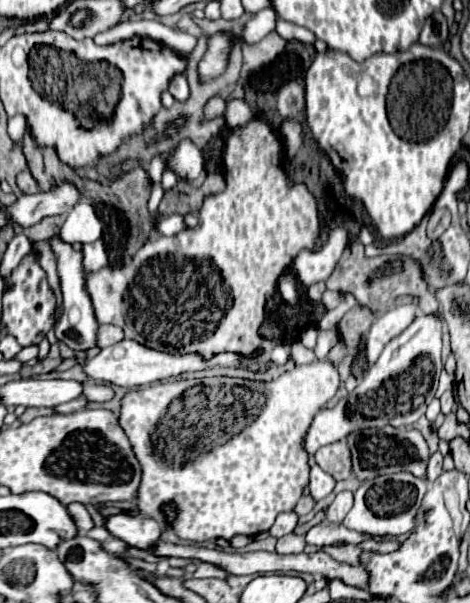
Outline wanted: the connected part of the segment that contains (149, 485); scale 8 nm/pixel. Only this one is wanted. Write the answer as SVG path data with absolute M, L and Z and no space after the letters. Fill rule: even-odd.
M314 360L312 364L306 366L294 366L290 372L282 374L274 382L250 382L240 378L196 378L192 388L186 390L186 386L182 386L184 394L180 394L178 398L174 398L174 380L130 390L122 398L120 426L126 432L133 452L142 466L142 484L140 494L136 498L140 514L150 516L164 526L166 522L164 516L160 514L160 506L164 502L174 502L178 506L174 532L182 540L192 542L204 542L216 538L228 540L236 534L254 536L264 530L270 530L280 512L290 512L296 506L298 498L302 496L302 488L308 484L310 468L308 468L308 454L302 448L302 440L310 428L314 414L320 408L324 408L328 400L334 398L340 386L342 380L338 368L330 360ZM264 384L270 384L266 386L266 398L260 392ZM154 422L158 422L156 432ZM150 434L154 442L154 454L158 454L164 462L172 466L182 466L182 470L170 470L170 466L162 466L162 462L158 462L158 458L150 454Z

